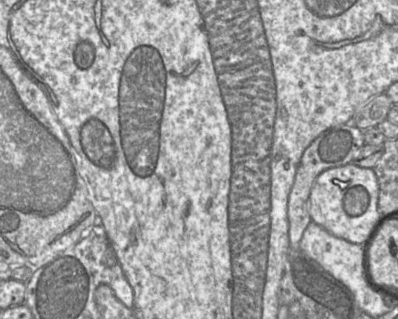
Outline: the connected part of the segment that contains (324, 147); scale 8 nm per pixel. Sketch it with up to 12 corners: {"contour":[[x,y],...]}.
{"contour":[[353,123],[321,133],[304,151],[287,206],[289,251],[311,217],[325,170],[351,163],[365,144]]}

